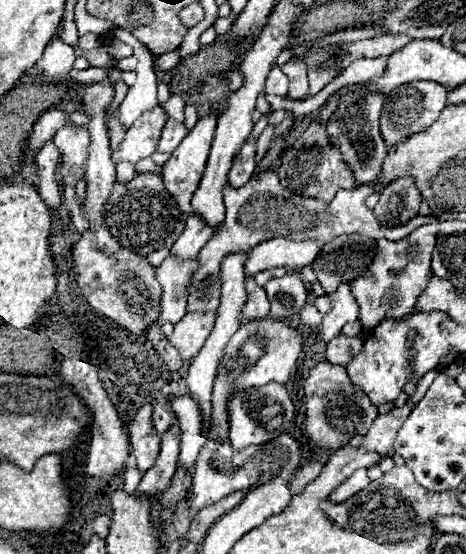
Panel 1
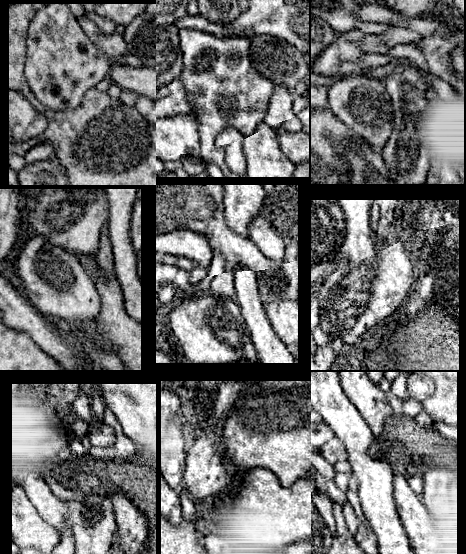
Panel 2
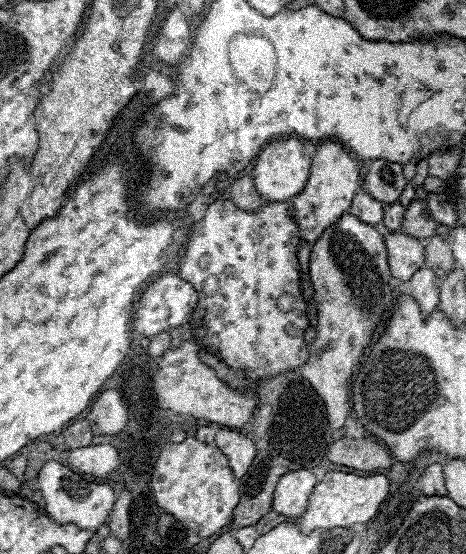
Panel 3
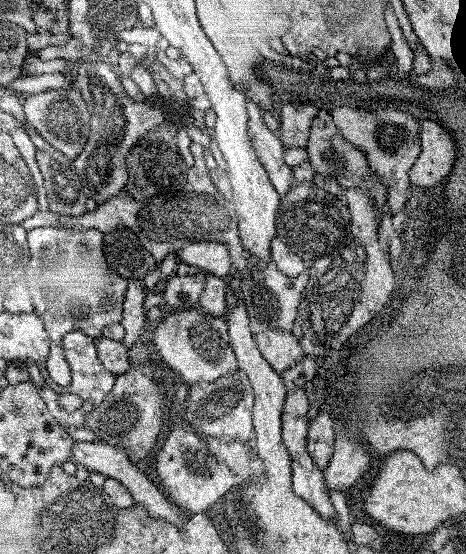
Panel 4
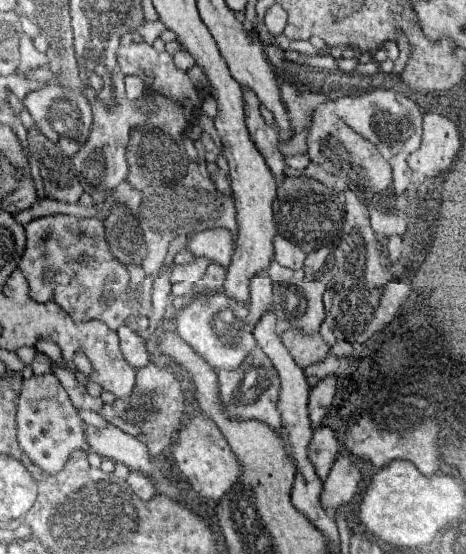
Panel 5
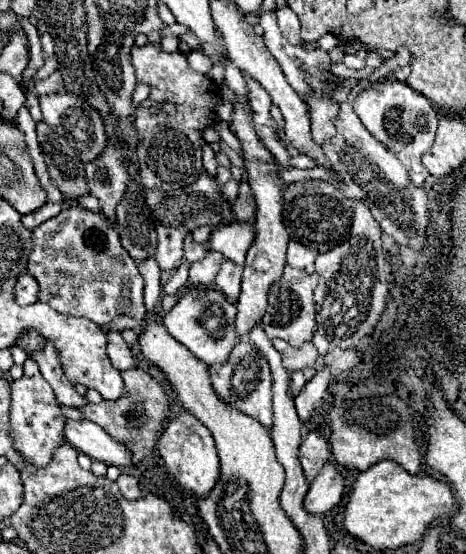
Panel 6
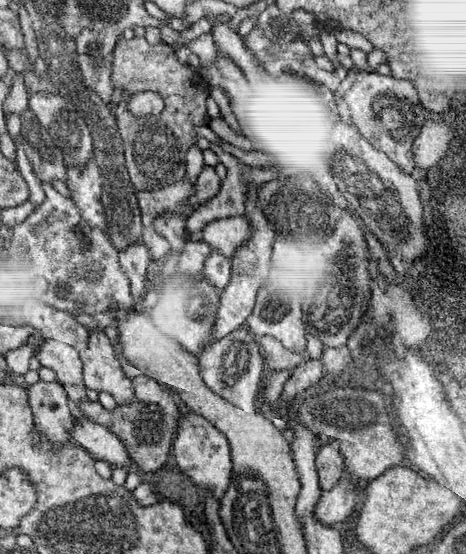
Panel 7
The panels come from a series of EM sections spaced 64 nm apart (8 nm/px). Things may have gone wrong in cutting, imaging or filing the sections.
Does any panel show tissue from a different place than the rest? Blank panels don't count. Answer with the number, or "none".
3

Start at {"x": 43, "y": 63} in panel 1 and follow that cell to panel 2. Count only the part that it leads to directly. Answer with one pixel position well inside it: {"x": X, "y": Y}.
{"x": 103, "y": 437}

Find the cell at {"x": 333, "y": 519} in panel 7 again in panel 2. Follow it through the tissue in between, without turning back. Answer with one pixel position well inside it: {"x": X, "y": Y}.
{"x": 204, "y": 475}

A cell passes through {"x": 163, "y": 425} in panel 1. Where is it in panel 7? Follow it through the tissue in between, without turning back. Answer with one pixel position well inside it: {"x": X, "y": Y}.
{"x": 303, "y": 378}

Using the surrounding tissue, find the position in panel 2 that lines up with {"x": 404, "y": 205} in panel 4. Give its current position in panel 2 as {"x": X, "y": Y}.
{"x": 393, "y": 214}

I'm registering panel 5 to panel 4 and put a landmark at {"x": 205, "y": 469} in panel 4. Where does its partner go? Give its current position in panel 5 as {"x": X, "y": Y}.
{"x": 228, "y": 459}

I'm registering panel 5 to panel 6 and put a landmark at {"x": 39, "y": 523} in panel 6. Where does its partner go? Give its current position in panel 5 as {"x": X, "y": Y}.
{"x": 51, "y": 523}

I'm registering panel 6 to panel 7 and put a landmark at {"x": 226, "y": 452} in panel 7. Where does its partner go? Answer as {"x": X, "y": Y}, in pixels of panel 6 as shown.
{"x": 211, "y": 446}

